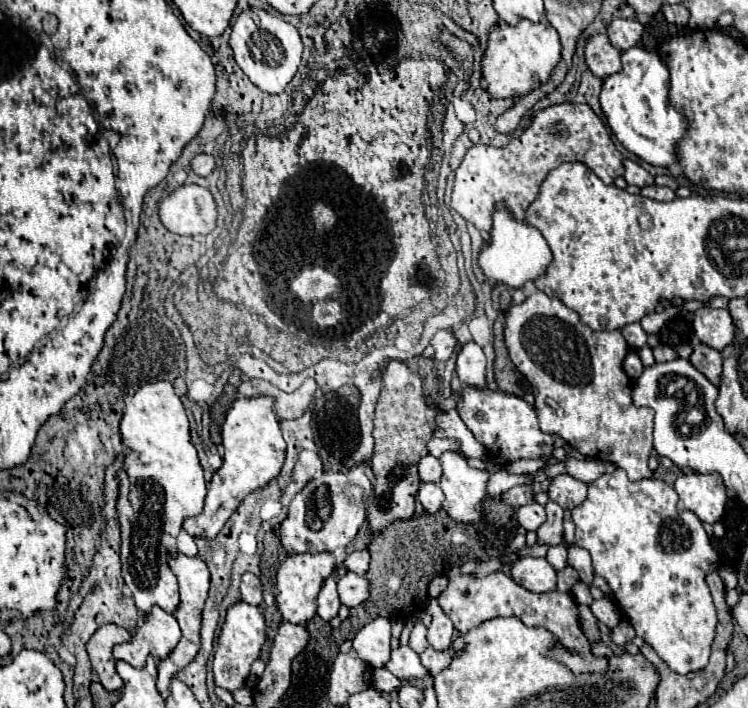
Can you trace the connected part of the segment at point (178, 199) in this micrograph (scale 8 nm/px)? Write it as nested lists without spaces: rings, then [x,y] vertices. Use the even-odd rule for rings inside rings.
[[[187,184],[169,194],[159,206],[159,218],[169,232],[181,236],[207,234],[215,228],[215,200],[207,188]]]

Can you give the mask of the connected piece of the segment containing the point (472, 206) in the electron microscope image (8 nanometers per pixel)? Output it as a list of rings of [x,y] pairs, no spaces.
[[[555,104],[539,110],[519,138],[507,146],[471,146],[455,172],[451,206],[479,230],[491,230],[491,212],[497,200],[505,200],[511,212],[521,218],[529,204],[539,196],[547,174],[563,162],[583,162],[605,184],[623,176],[623,156],[617,152],[601,118],[587,104]]]

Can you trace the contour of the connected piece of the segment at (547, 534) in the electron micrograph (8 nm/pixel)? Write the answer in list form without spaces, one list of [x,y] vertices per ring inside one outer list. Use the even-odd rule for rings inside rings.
[[[547,500],[545,512],[547,512],[547,520],[537,530],[539,542],[545,542],[549,546],[561,544],[563,541],[565,544],[573,544],[575,541],[575,524],[572,520],[564,520],[563,523],[563,508],[557,502]]]

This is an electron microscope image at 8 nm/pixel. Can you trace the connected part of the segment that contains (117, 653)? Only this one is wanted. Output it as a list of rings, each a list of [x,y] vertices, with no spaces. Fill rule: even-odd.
[[[153,606],[149,614],[139,620],[131,642],[119,644],[113,648],[113,656],[117,660],[125,660],[135,668],[145,664],[145,658],[151,654],[155,660],[165,658],[179,642],[181,630],[173,614]]]

